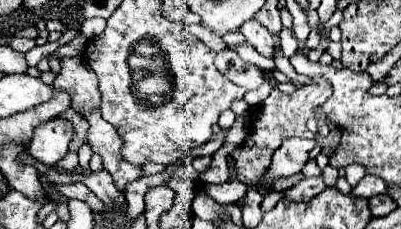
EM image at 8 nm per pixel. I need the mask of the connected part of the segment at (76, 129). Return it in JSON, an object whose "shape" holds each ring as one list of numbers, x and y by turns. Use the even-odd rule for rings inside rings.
{"shape":[[69,108,65,114,61,114,59,118,65,118,71,122,73,126,73,140,69,144,69,152,77,152,83,144,85,144,85,132,87,132,87,122,79,112,73,112,73,108]]}

